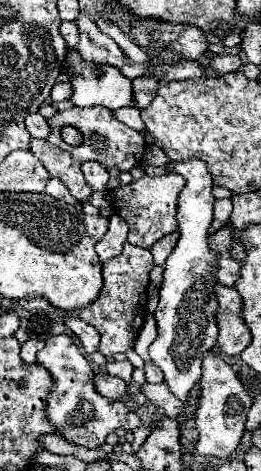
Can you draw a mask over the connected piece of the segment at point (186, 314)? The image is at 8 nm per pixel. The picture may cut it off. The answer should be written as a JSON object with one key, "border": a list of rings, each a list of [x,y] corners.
{"border":[[[182,160],[170,162],[166,170],[182,174],[186,186],[178,196],[178,224],[180,240],[164,264],[164,282],[160,288],[160,302],[154,312],[158,322],[158,338],[150,346],[150,358],[164,372],[164,382],[170,390],[184,402],[188,410],[194,410],[190,402],[190,390],[202,376],[202,358],[208,350],[214,348],[218,338],[216,326],[216,294],[214,288],[218,280],[212,274],[214,254],[208,248],[208,228],[214,220],[214,202],[212,196],[212,176],[204,162],[200,160]]]}

